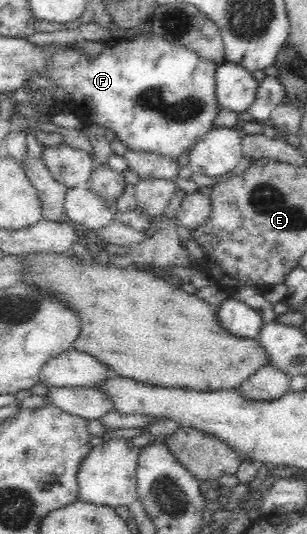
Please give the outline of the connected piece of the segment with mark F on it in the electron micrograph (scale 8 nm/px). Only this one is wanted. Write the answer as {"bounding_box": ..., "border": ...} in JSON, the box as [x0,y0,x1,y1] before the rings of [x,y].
{"bounding_box":[43,32,220,160],"border":[[[151,32],[142,37],[132,37],[115,45],[107,45],[95,59],[90,59],[84,52],[67,48],[66,45],[52,43],[49,47],[49,69],[43,77],[52,80],[54,86],[60,86],[66,93],[68,103],[78,101],[93,115],[97,123],[112,130],[116,139],[122,141],[129,150],[159,153],[160,156],[176,160],[184,151],[192,150],[198,141],[213,129],[214,117],[220,106],[217,105],[217,94],[214,80],[217,65],[212,61],[200,58],[194,50],[167,41]]]}

